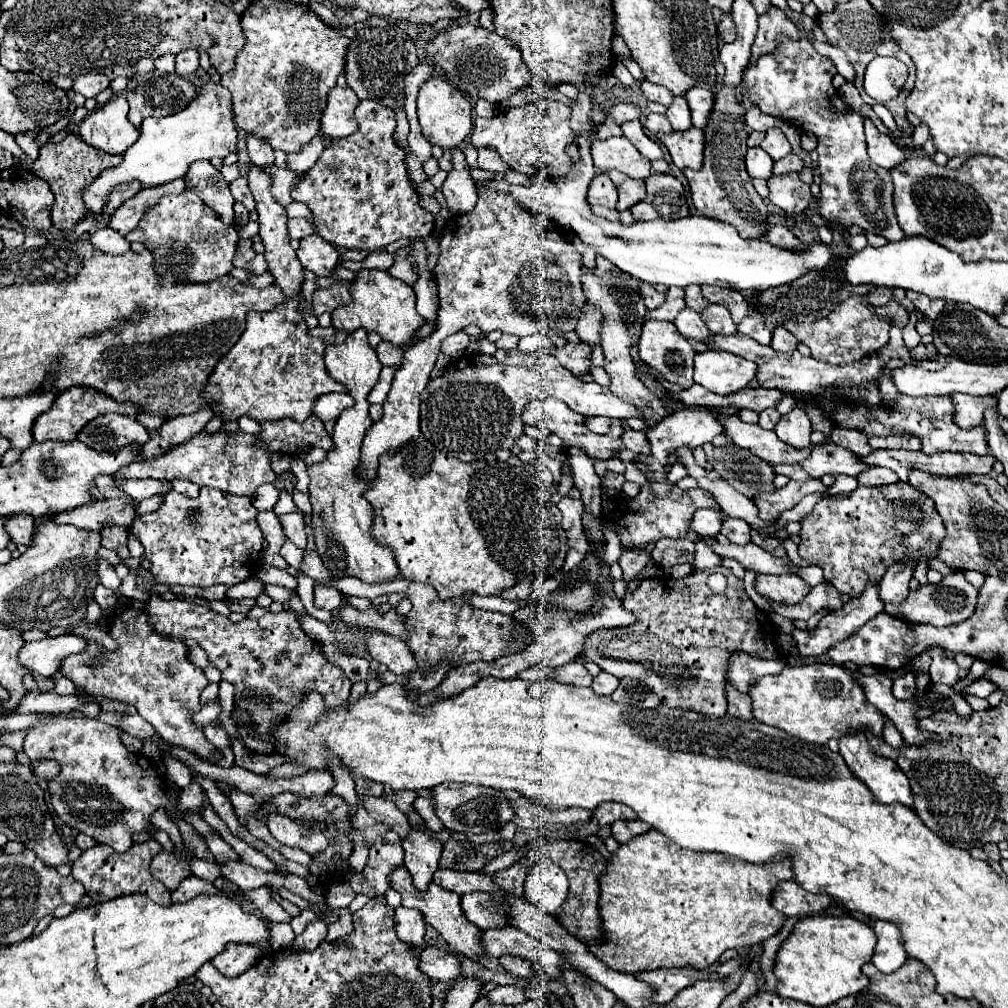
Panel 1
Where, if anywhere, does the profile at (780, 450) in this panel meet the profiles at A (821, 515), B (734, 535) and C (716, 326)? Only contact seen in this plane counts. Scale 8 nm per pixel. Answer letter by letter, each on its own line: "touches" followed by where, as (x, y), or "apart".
A: apart
B: apart
C: apart

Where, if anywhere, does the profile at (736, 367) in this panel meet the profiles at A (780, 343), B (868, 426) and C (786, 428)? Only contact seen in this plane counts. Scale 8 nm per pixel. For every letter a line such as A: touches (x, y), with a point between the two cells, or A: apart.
A: apart
B: touches (740, 356)
C: apart

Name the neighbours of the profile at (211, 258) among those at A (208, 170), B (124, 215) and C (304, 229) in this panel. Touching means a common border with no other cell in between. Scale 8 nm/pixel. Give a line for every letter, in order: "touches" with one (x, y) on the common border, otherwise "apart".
A: touches (210, 207)
B: touches (153, 206)
C: apart

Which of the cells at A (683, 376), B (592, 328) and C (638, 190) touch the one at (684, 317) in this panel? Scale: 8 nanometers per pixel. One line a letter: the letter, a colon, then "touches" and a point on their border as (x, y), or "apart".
A: touches (678, 331)
B: apart
C: apart

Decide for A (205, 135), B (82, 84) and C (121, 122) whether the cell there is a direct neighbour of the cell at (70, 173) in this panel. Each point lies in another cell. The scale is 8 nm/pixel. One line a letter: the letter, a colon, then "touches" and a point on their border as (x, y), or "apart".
A: touches (94, 180)
B: apart
C: touches (96, 147)

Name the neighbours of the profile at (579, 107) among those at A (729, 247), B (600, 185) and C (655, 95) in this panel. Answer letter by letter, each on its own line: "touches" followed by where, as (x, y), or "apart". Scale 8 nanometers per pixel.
A: touches (589, 121)
B: apart
C: apart

